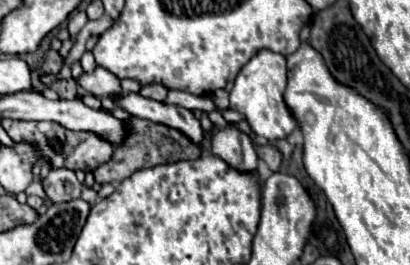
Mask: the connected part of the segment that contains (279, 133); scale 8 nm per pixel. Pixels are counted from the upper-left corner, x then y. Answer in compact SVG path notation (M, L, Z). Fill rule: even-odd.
M262 48L238 72L234 88L230 92L230 108L240 112L260 138L266 138L270 142L286 138L298 126L298 120L284 102L284 90L286 90L286 58L282 54Z

